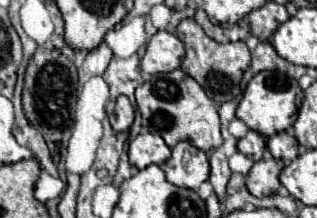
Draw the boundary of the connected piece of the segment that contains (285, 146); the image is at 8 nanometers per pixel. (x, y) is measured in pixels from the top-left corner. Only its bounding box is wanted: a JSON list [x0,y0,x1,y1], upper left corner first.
[267,132,299,162]

